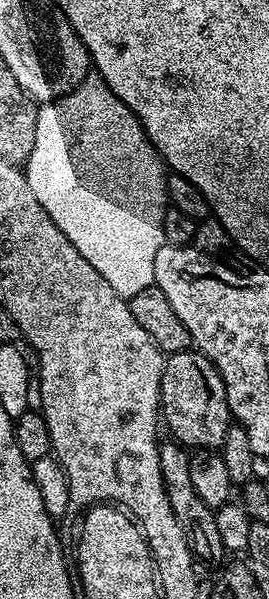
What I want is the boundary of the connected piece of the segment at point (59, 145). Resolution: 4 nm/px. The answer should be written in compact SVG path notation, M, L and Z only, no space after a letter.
M87 75L70 93L56 98L55 101L45 102L37 110L37 114L36 143L32 143L32 155L27 159L24 166L28 187L32 191L32 195L36 197L36 203L40 203L40 207L48 213L52 223L56 223L56 227L64 233L68 243L72 243L72 247L76 247L76 251L96 269L98 274L104 279L104 283L108 283L108 287L112 287L112 291L116 291L116 295L127 299L140 295L140 291L149 289L154 285L156 251L160 251L160 247L167 244L164 237L164 227L162 226L162 220L168 208L166 194L167 174L164 172L162 158L150 146L150 141L147 140L146 133L143 132L142 125L139 124L134 113L97 75Z

